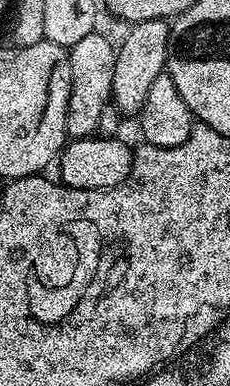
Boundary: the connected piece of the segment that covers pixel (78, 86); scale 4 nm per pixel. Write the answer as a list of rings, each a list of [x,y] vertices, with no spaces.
[[[93,31],[68,49],[71,62],[71,98],[67,102],[65,135],[69,138],[92,136],[98,131],[99,117],[104,107],[111,104],[113,79],[115,78],[115,58],[117,48],[100,31]]]

